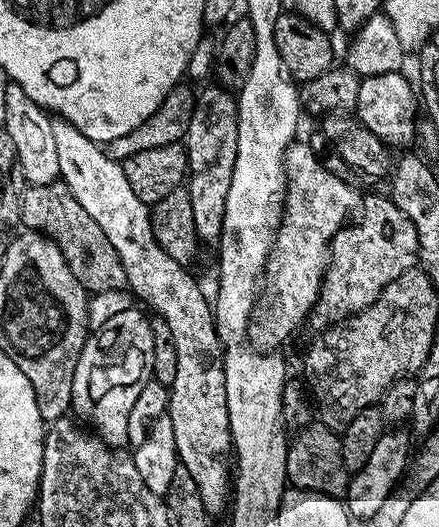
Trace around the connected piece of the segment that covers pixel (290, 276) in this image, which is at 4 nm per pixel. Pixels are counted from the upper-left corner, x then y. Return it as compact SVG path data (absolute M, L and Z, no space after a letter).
M292 142L283 159L283 165L287 168L283 219L275 234L275 243L267 255L265 275L257 293L255 308L251 312L250 343L267 350L278 349L275 347L302 320L304 323L310 317L319 297L319 288L323 285L323 275L327 273L331 240L348 223L353 209L361 200L360 193L355 193L341 177L334 176L315 157L309 145L299 143Z

